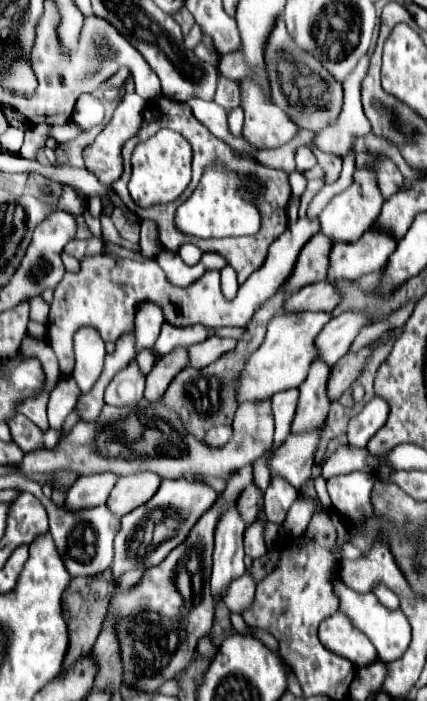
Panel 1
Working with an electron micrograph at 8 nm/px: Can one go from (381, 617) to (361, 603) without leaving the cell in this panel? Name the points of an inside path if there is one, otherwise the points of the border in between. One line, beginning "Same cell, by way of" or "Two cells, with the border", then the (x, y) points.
Same cell, by way of (369, 609)

